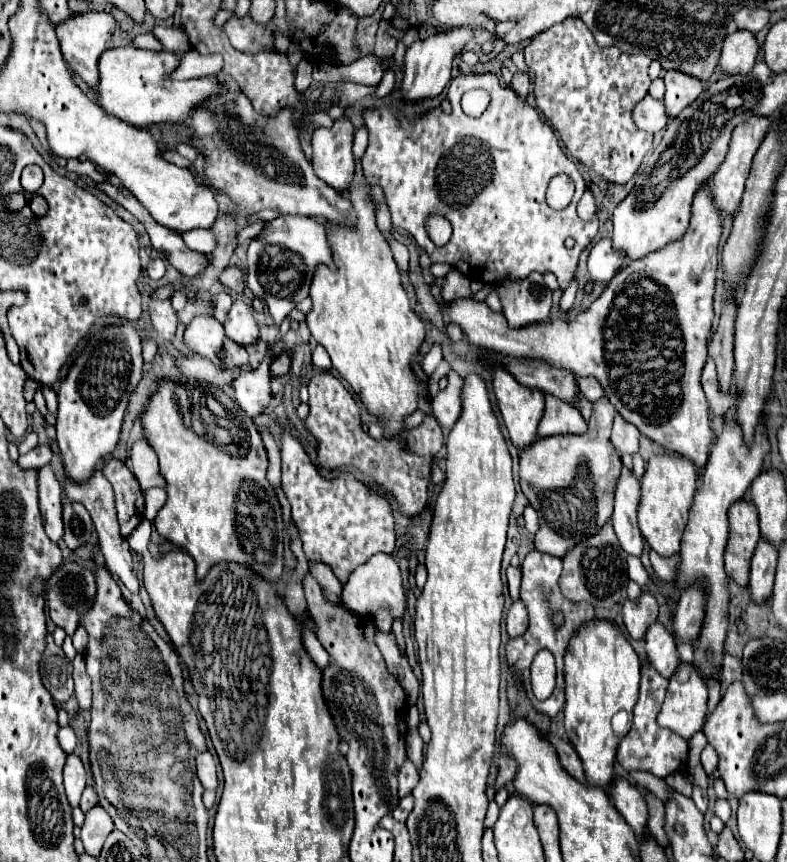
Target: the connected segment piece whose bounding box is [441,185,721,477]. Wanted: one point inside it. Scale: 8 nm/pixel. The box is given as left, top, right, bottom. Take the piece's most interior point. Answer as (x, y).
(645, 339)

